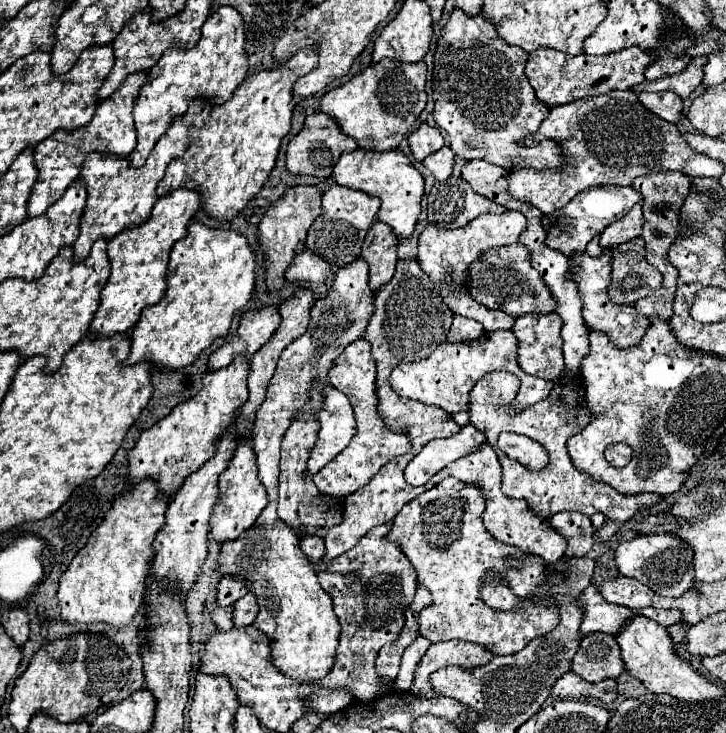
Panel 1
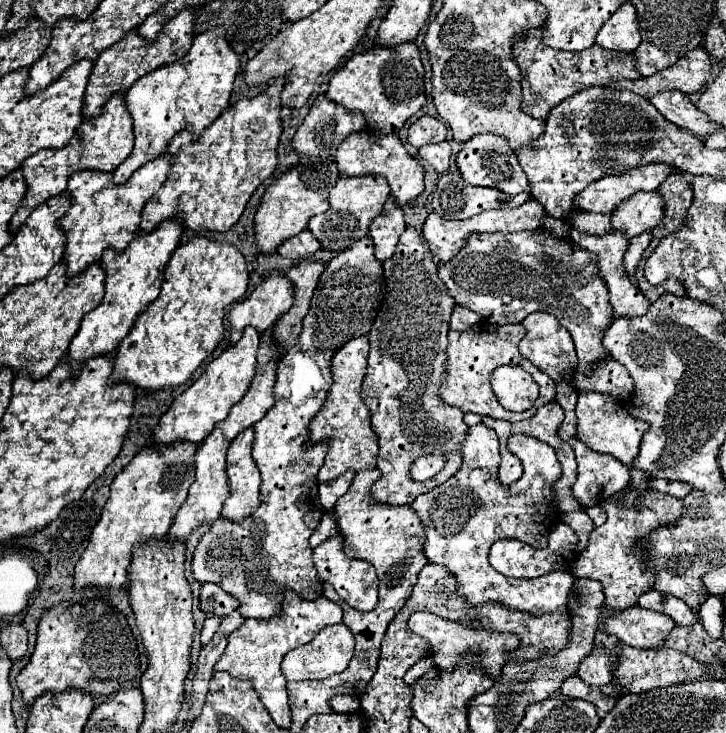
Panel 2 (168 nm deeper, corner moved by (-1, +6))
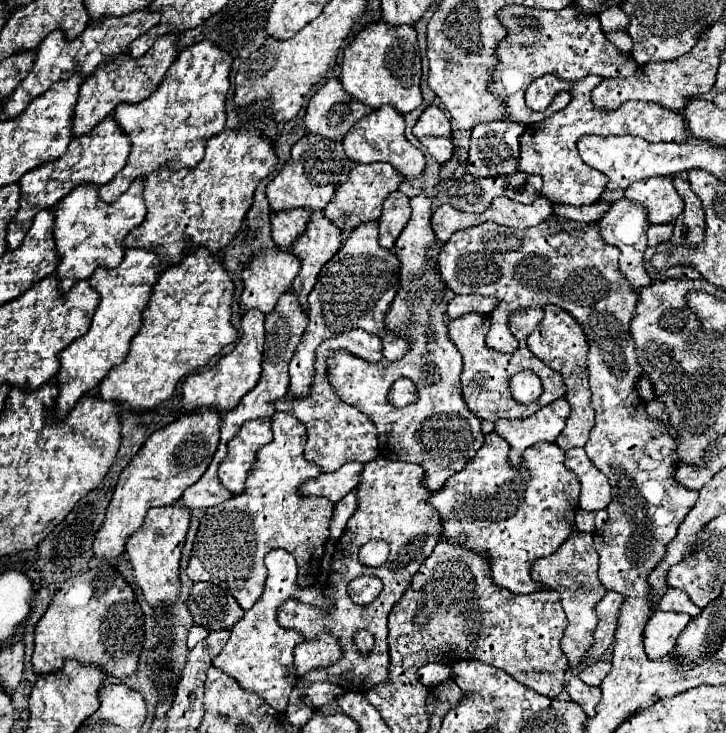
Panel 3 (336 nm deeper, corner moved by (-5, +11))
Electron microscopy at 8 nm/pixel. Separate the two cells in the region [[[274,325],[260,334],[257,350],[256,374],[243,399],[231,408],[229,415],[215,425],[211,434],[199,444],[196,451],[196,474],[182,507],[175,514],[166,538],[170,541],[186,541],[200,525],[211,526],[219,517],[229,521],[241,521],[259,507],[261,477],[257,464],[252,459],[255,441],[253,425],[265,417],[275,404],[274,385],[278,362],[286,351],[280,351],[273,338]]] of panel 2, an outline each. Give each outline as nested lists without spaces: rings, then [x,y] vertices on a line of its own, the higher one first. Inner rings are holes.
[[[271,325],[267,330],[263,331],[263,334],[260,334],[260,346],[256,356],[256,374],[249,390],[247,390],[243,399],[231,408],[229,415],[215,425],[211,434],[197,448],[195,479],[191,487],[189,487],[188,495],[182,507],[179,507],[179,511],[175,514],[171,528],[169,528],[166,538],[169,538],[170,541],[186,541],[194,529],[200,525],[211,526],[212,522],[221,517],[223,504],[230,497],[226,475],[226,455],[229,445],[241,431],[253,428],[253,425],[263,419],[267,410],[271,409],[275,404],[274,385],[278,362],[282,356],[285,356],[286,351],[280,351],[274,344],[273,329],[274,325]]]
[[[244,429],[233,438],[226,455],[226,475],[230,497],[222,507],[221,516],[241,521],[259,507],[261,477],[252,459],[255,441],[253,429]]]

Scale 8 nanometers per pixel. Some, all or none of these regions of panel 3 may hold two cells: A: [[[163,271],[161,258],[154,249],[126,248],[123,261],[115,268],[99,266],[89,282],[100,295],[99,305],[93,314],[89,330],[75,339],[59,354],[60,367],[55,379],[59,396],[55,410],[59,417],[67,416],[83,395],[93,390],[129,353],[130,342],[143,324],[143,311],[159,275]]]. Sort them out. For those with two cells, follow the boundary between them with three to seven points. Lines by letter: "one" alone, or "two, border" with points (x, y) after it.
A: one

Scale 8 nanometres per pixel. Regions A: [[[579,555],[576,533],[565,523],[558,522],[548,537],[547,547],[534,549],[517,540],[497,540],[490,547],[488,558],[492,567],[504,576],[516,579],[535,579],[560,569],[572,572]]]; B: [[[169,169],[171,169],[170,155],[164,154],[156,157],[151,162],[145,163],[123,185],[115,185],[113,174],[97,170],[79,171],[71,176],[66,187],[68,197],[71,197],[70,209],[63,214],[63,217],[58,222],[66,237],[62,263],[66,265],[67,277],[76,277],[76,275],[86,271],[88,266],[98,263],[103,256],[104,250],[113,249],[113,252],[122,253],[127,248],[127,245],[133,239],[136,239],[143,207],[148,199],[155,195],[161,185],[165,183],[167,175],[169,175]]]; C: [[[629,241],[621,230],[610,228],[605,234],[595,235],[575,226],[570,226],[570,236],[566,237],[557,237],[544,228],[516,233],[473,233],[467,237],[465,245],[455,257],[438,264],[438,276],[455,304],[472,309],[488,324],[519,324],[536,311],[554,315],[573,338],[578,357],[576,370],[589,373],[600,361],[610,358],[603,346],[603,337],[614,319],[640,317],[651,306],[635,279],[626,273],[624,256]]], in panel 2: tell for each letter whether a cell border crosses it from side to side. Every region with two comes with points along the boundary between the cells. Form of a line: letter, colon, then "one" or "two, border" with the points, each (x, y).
A: one
B: one
C: two, border (569, 238), (596, 256), (598, 274), (606, 284), (609, 302), (616, 317)

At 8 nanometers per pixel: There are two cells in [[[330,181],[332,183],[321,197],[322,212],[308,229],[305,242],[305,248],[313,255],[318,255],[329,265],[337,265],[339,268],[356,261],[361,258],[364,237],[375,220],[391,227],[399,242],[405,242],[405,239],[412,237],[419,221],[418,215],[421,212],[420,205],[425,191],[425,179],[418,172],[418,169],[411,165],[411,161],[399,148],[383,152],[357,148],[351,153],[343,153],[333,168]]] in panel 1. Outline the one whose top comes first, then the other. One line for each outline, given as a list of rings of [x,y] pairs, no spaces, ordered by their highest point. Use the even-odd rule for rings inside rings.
[[[357,148],[351,153],[343,153],[333,168],[330,181],[348,187],[349,189],[355,189],[356,191],[377,197],[381,204],[375,220],[386,223],[386,226],[391,227],[395,238],[398,238],[399,242],[405,242],[405,239],[412,237],[416,224],[419,221],[418,215],[421,212],[420,205],[425,191],[425,179],[418,172],[418,169],[415,169],[411,165],[411,161],[409,161],[408,157],[399,148],[383,152]]]
[[[330,183],[321,197],[322,212],[312,223],[305,242],[305,248],[318,255],[329,265],[344,267],[361,258],[364,237],[374,223],[381,202],[377,197],[349,189],[343,185]]]

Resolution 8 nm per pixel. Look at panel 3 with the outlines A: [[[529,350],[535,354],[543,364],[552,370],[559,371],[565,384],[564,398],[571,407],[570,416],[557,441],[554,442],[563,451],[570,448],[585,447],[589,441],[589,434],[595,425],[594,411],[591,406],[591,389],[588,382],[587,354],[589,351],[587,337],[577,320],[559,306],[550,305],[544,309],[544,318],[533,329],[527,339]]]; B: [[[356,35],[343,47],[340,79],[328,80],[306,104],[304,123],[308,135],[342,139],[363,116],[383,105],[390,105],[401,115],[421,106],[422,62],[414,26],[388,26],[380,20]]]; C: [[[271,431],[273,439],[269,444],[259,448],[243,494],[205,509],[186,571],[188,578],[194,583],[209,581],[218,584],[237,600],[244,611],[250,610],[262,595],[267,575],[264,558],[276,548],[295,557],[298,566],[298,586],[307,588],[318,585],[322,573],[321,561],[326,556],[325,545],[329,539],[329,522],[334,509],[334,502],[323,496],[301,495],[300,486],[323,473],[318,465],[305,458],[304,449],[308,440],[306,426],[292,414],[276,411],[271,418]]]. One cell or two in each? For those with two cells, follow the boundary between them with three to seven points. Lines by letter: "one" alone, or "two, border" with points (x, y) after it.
A: one
B: two, border (340, 79), (340, 84), (351, 95), (373, 109)
C: one

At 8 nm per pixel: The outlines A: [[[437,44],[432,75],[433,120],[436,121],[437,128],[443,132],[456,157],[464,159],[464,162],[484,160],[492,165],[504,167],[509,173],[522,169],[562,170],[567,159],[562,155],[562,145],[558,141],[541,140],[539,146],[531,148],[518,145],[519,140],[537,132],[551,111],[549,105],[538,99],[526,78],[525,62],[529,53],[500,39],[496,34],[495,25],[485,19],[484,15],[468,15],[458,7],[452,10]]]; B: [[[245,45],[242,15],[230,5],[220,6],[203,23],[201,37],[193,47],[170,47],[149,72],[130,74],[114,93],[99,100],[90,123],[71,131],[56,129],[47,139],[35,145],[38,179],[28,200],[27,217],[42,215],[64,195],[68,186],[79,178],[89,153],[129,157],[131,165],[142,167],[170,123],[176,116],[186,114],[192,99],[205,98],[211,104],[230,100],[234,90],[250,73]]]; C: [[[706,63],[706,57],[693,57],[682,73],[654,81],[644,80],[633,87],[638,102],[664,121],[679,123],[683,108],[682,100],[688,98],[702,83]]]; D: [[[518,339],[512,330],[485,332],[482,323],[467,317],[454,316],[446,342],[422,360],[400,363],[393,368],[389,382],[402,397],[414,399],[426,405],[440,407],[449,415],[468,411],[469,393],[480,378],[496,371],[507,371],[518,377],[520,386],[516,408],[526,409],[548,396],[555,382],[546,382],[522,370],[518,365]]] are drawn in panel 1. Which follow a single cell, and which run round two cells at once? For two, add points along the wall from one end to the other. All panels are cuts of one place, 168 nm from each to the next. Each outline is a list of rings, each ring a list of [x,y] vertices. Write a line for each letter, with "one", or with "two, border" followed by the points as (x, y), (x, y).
A: one
B: two, border (147, 72), (147, 78), (139, 89), (139, 94), (132, 108), (136, 143), (129, 156)
C: two, border (637, 94), (640, 91), (670, 90), (682, 99)
D: two, border (484, 331), (478, 338), (464, 342), (446, 342)

